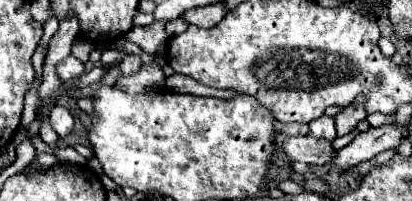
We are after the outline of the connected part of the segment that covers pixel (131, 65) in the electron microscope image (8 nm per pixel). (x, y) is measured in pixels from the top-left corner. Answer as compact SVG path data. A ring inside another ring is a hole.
M131 54L131 56L125 58L125 62L121 62L119 66L121 66L121 76L129 76L129 74L137 72L137 68L141 66L141 56Z

